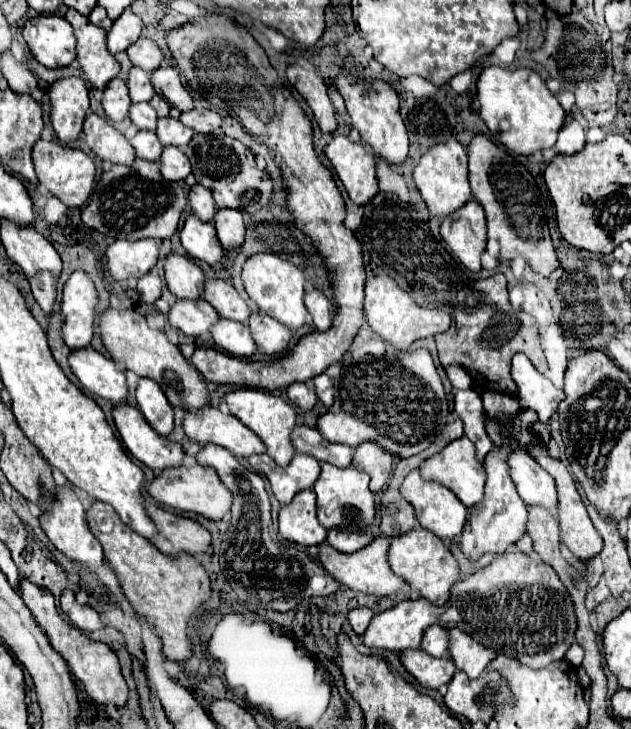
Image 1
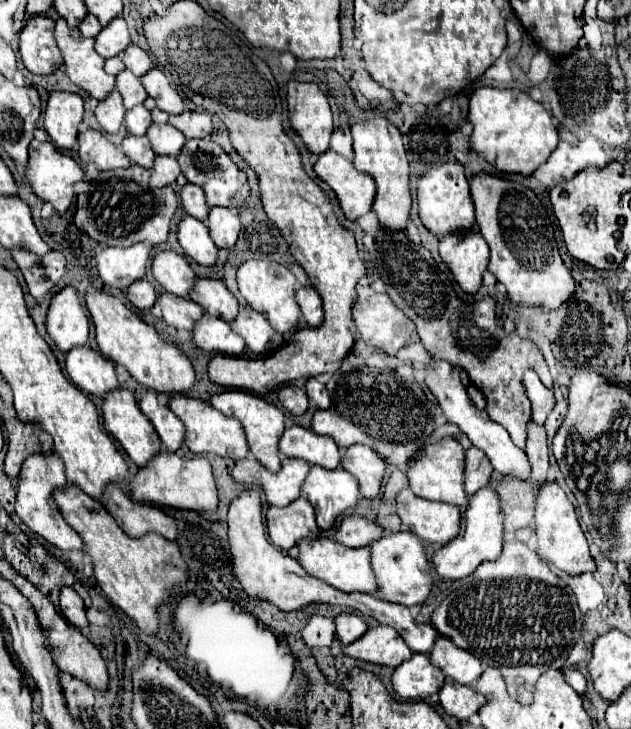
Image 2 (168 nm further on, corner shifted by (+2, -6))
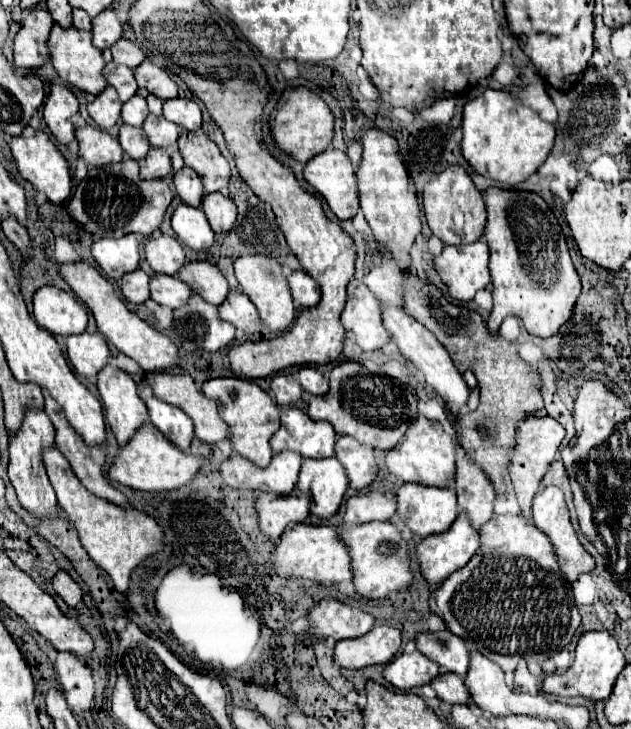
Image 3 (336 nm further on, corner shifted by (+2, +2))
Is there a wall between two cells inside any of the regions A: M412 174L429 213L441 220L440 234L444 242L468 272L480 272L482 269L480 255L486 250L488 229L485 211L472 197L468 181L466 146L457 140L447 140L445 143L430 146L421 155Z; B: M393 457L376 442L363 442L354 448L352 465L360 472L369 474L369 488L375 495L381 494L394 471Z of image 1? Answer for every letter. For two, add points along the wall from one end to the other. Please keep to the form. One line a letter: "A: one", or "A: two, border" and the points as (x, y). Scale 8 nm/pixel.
A: two, border (471, 197), (456, 209), (450, 211), (441, 220)
B: one

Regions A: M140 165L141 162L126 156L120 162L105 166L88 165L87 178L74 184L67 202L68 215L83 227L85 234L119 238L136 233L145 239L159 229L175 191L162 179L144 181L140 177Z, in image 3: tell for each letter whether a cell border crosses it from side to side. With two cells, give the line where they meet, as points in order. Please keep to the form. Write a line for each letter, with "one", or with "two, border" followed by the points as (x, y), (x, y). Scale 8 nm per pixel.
A: one

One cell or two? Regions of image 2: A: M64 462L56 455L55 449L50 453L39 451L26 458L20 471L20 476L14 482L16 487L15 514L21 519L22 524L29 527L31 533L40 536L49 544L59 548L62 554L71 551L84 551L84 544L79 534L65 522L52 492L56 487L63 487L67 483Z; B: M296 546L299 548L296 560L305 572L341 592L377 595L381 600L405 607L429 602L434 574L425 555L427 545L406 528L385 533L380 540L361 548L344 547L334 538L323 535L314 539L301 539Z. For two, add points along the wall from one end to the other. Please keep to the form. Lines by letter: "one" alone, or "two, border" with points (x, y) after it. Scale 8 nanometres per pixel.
A: one
B: two, border (370, 546), (370, 566), (376, 582), (376, 594)

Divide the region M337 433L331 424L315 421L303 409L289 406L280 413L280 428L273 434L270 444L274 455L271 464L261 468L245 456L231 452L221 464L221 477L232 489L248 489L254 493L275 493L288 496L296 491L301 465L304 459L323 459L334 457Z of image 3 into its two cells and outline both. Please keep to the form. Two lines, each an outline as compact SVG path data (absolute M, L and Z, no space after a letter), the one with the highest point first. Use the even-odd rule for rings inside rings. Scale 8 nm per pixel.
M294 405L280 413L280 428L270 444L274 453L290 450L304 459L323 459L334 457L336 437L331 424L311 420L303 409Z
M285 450L274 453L271 464L261 468L245 456L231 452L221 464L221 477L232 489L248 489L254 493L275 493L275 495L288 496L296 491L301 465L304 457L298 452Z

